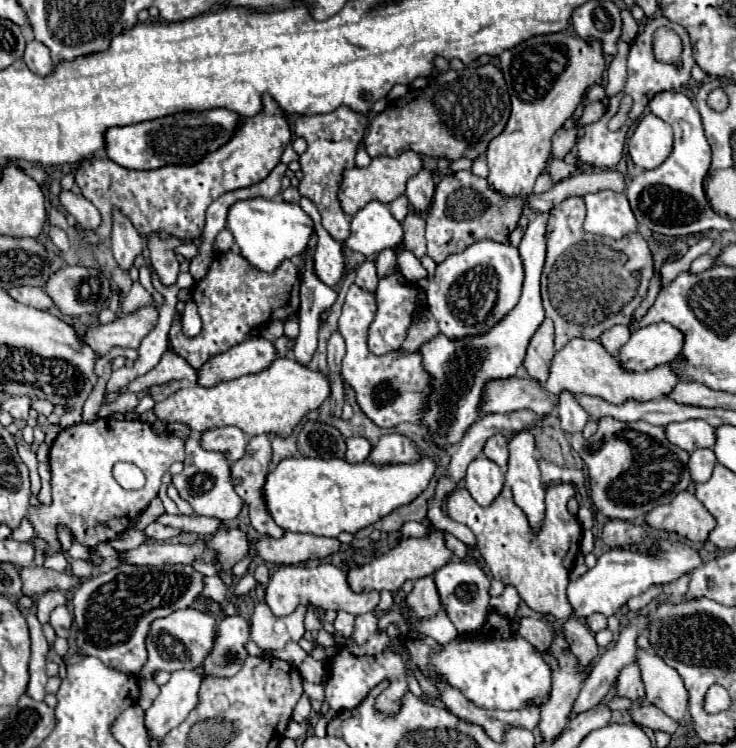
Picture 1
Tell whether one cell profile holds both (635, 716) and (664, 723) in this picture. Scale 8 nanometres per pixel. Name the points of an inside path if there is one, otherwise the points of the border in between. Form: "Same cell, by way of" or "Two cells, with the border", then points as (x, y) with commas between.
Same cell, by way of (650, 719)

